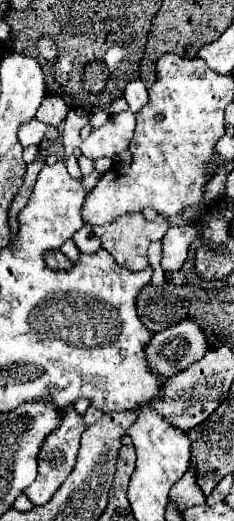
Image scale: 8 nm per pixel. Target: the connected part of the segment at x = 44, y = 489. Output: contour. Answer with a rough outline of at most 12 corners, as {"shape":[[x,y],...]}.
{"shape":[[74,407],[40,449],[38,479],[24,491],[48,503],[76,465],[86,425]]}

